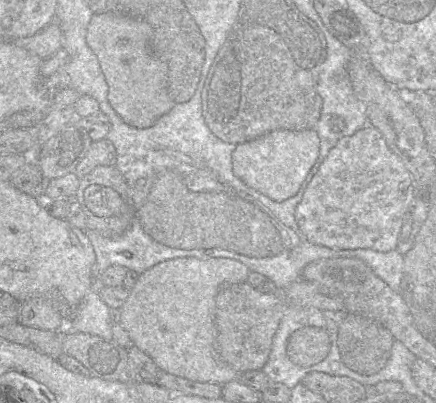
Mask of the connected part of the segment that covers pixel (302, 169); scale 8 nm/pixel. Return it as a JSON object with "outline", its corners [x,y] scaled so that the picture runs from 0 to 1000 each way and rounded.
{"outline":[[[638,320],[550,355],[532,382],[534,427],[564,459],[644,501],[677,486],[729,395],[734,345],[722,320]]]}

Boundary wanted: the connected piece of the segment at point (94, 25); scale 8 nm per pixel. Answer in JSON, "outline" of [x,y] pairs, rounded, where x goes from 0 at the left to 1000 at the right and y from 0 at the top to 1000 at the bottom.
{"outline":[[[266,30],[216,32],[200,74],[200,109],[220,134],[250,216],[248,251],[296,313],[349,313],[404,258],[385,228],[385,174],[349,129],[344,65],[328,50]]]}

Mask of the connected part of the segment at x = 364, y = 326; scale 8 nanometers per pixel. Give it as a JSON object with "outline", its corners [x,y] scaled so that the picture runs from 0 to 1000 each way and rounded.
{"outline":[[[794,777],[780,806],[773,856],[782,896],[794,911],[849,931],[881,908],[904,846],[897,824],[862,794],[817,777]]]}

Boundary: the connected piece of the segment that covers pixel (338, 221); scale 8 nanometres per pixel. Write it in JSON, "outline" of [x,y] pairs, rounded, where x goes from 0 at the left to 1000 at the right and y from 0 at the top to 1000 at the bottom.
{"outline":[[[849,308],[805,337],[782,342],[755,375],[706,454],[679,514],[679,546],[704,593],[768,620],[908,620],[924,541],[952,491],[952,454],[915,390],[890,365],[874,328]]]}

